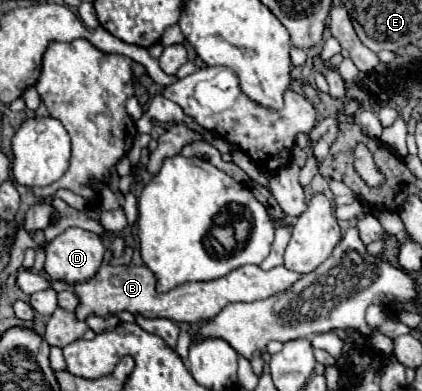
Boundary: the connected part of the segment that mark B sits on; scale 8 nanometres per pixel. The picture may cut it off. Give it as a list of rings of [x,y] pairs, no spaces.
[[[106,249],[102,267],[94,275],[94,279],[78,285],[66,285],[58,281],[50,281],[50,287],[56,292],[71,290],[80,297],[80,305],[76,309],[78,319],[86,319],[88,315],[100,315],[106,313],[118,313],[118,311],[130,311],[140,313],[142,317],[166,317],[176,323],[198,323],[214,319],[228,303],[236,301],[258,301],[266,299],[270,295],[276,295],[280,291],[290,289],[300,275],[296,271],[286,269],[284,265],[274,267],[270,271],[262,271],[258,265],[244,265],[220,279],[212,281],[192,281],[178,285],[166,293],[156,291],[156,275],[148,267],[136,267],[136,265],[110,265],[111,251]]]

